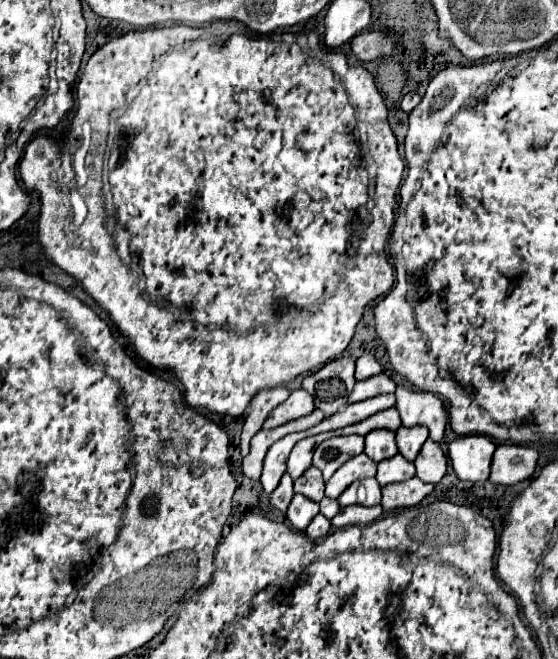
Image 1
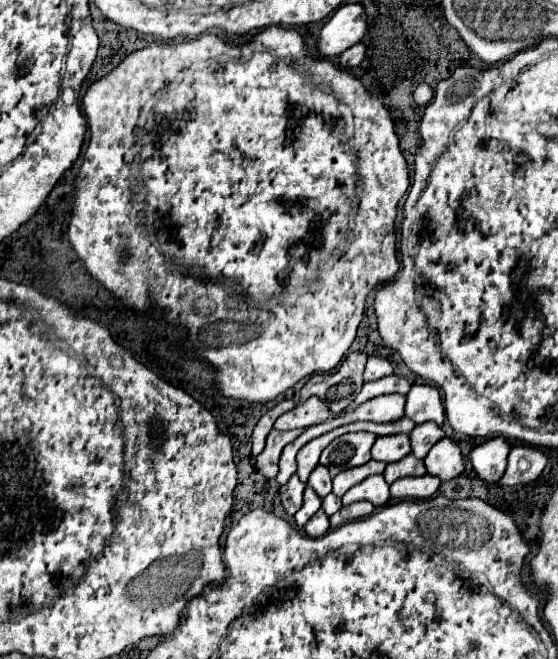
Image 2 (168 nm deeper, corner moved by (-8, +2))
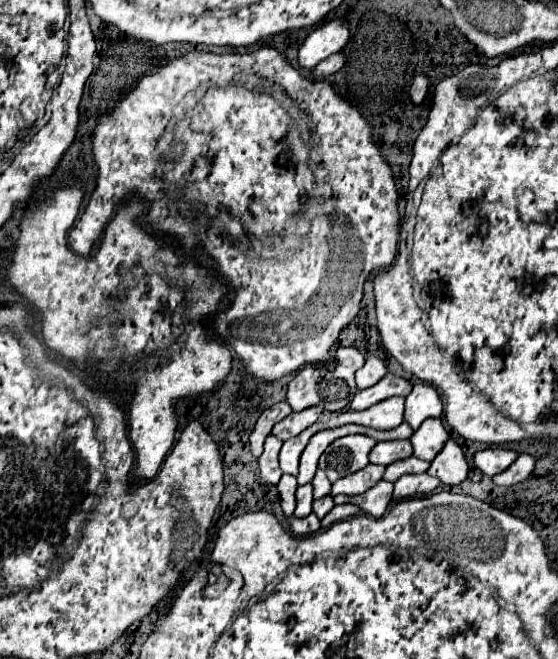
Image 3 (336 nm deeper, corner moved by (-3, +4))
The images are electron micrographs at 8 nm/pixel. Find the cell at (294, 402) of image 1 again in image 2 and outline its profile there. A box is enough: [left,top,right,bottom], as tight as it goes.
[275,398,329,430]

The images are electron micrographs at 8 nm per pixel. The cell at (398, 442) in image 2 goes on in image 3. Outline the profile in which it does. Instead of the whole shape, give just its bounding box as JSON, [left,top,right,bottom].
[370,440,412,466]

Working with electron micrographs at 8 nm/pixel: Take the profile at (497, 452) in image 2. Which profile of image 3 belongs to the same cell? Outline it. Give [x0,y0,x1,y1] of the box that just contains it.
[474,448,518,476]

